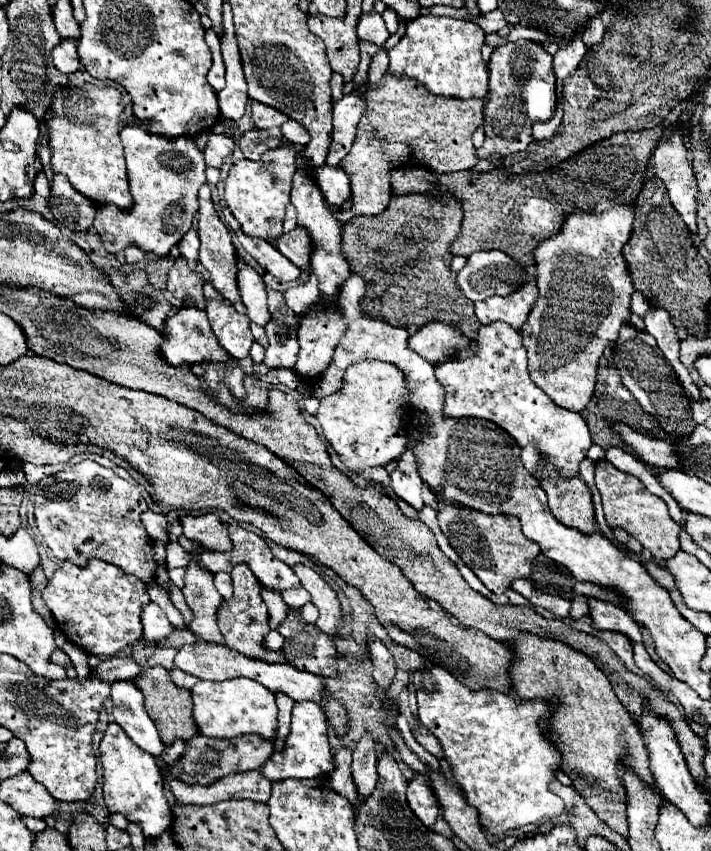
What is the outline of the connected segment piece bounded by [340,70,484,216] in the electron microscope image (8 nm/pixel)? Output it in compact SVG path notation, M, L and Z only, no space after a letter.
M386 70L386 76L382 82L372 86L370 82L358 84L358 88L364 92L366 98L366 110L364 116L360 118L356 140L352 146L352 152L340 162L340 168L350 176L352 182L352 212L354 216L362 214L380 214L388 208L390 202L390 172L398 168L426 168L436 174L450 174L450 172L460 172L472 168L476 162L474 146L472 146L472 132L482 126L482 108L484 100L482 98L470 98L470 100L460 100L460 98L448 98L448 96L436 96L428 92L420 82L410 80L408 76L398 76L390 74Z

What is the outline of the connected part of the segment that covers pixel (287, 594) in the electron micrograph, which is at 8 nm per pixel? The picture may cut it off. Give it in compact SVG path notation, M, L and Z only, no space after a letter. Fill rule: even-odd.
M302 586L283 591L282 597L287 606L294 608L302 607L311 602L310 594Z

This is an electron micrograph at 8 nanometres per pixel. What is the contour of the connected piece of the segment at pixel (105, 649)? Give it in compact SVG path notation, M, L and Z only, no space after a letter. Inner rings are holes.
M96 558L88 560L84 568L62 562L44 588L42 598L58 622L60 632L70 642L96 656L114 656L122 648L134 646L142 638L140 608L150 602L146 584L140 578L124 574L118 566Z

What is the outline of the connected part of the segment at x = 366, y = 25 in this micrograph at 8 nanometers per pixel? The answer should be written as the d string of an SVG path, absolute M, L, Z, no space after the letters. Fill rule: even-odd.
M378 12L363 13L357 25L358 38L360 40L370 40L376 46L384 46L388 40L390 32L386 30L386 24Z

